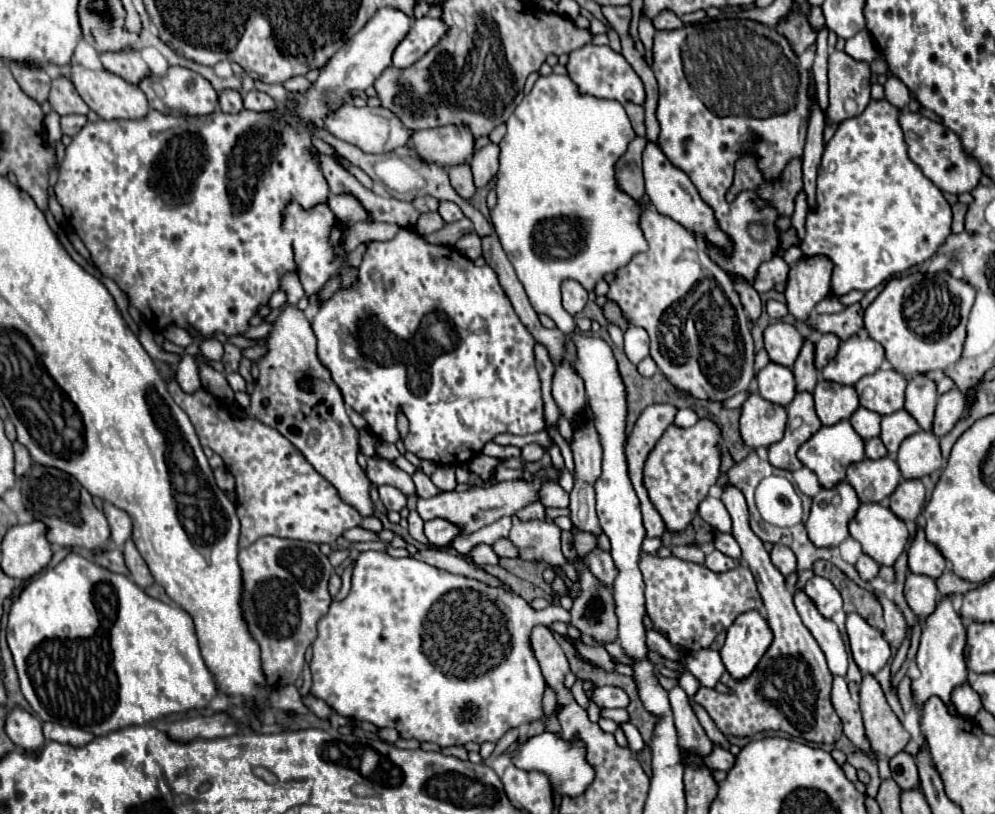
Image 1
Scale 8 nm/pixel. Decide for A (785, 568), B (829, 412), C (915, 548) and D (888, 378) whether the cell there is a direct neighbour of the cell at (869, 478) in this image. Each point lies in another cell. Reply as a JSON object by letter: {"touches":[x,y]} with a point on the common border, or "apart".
{"A":"apart","B":"apart","C":"apart","D":"apart"}

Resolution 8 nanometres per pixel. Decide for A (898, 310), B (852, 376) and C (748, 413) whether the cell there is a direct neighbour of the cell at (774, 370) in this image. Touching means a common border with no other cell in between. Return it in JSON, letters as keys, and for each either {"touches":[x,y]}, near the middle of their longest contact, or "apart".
{"A":"apart","B":"apart","C":{"touches":[768,399]}}

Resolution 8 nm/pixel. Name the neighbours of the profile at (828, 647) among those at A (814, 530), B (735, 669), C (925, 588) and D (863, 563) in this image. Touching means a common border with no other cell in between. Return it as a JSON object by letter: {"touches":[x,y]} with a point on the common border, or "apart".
{"A":"apart","B":"apart","C":"apart","D":"apart"}

